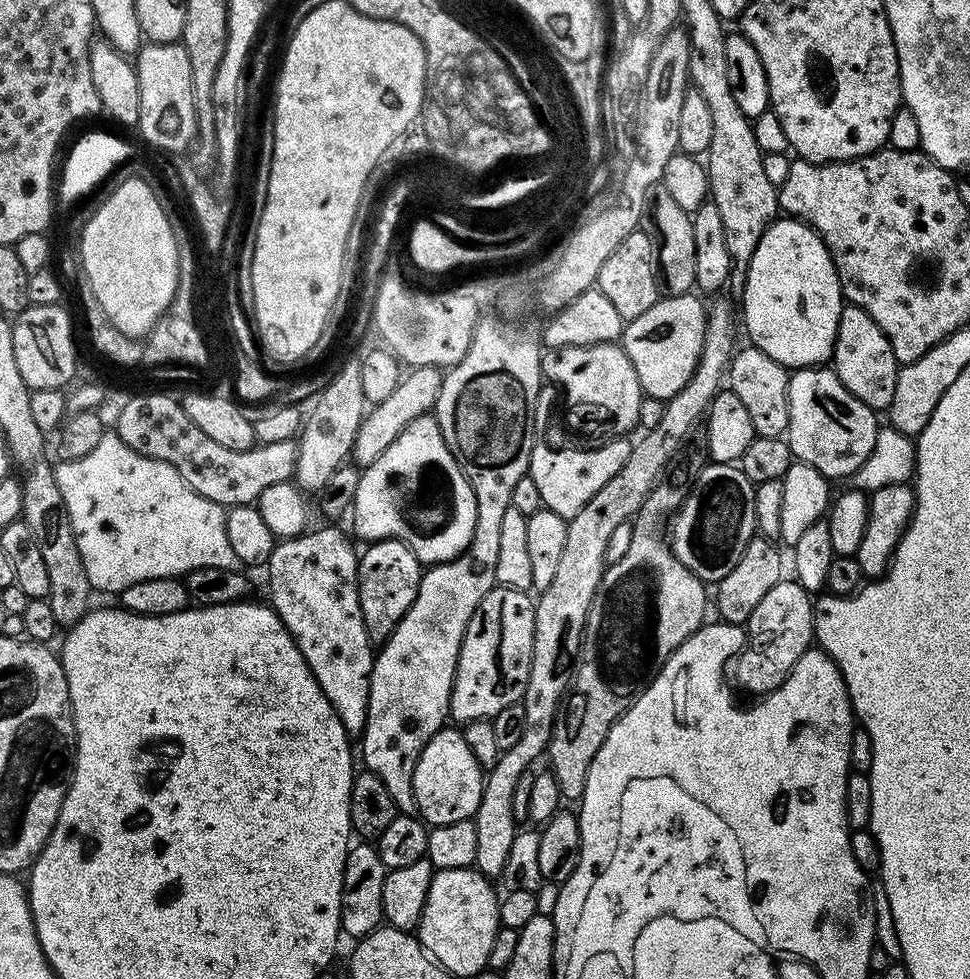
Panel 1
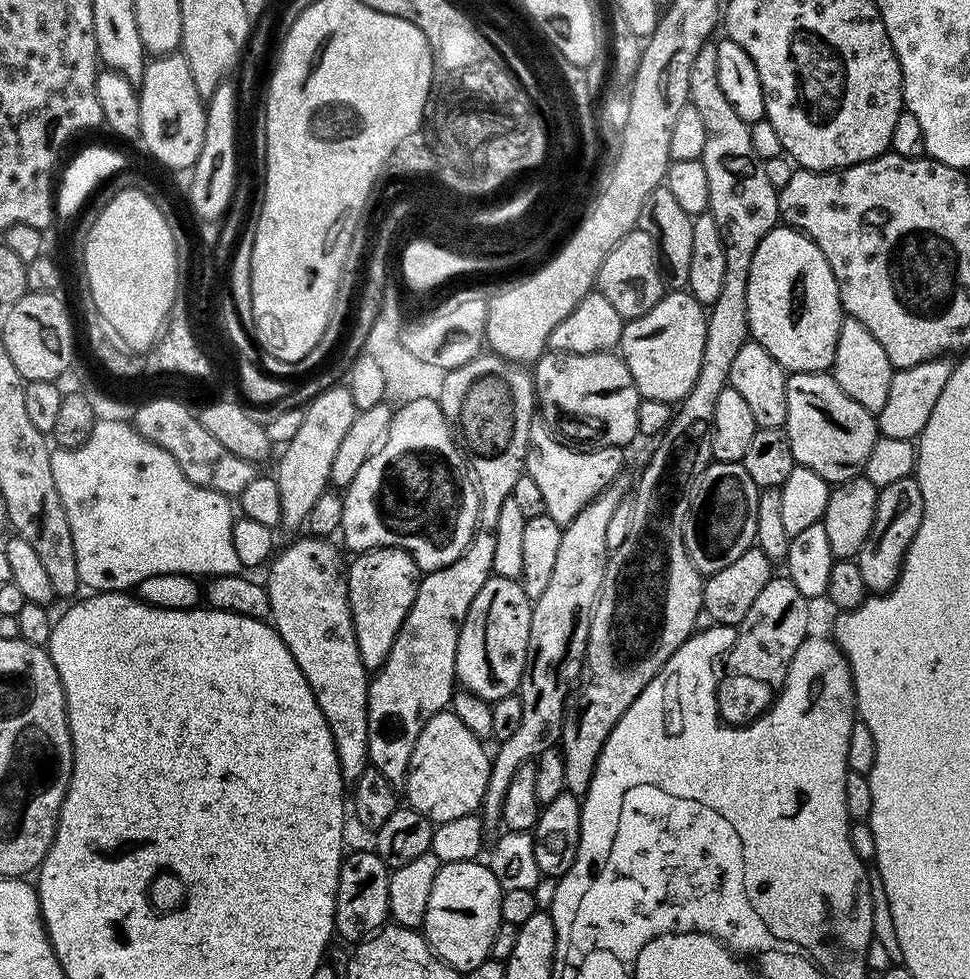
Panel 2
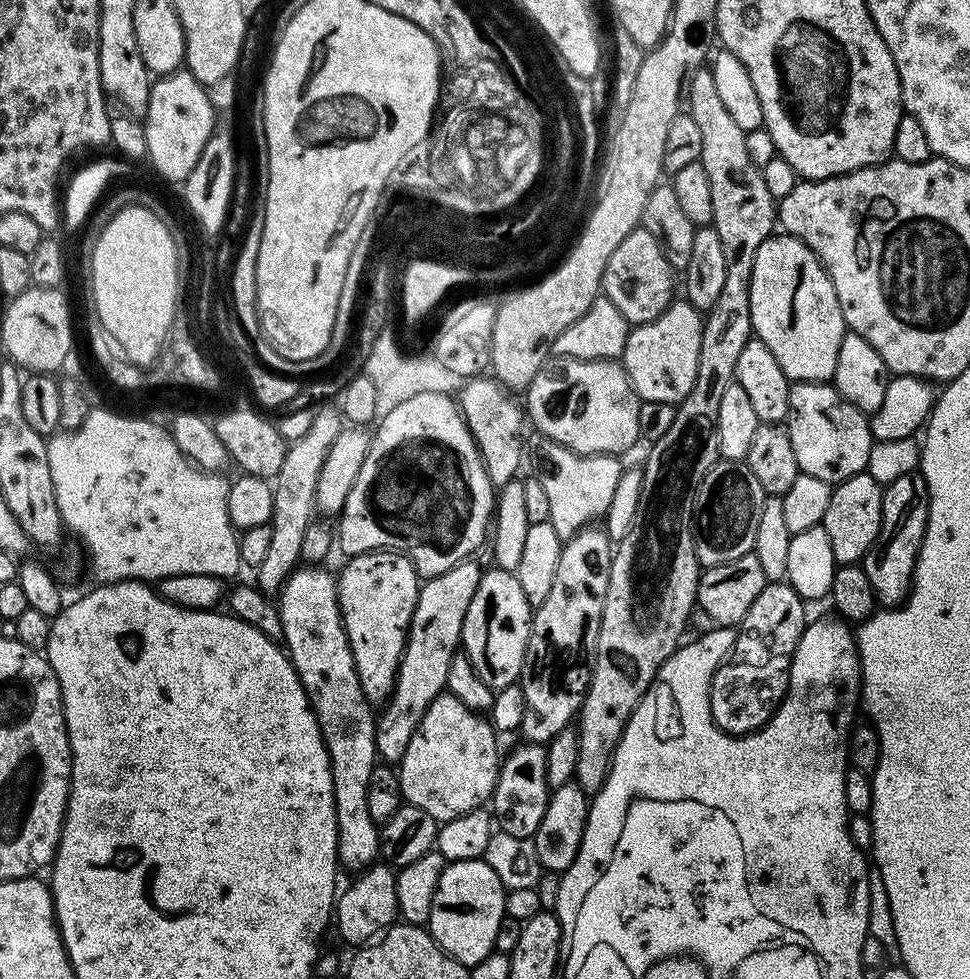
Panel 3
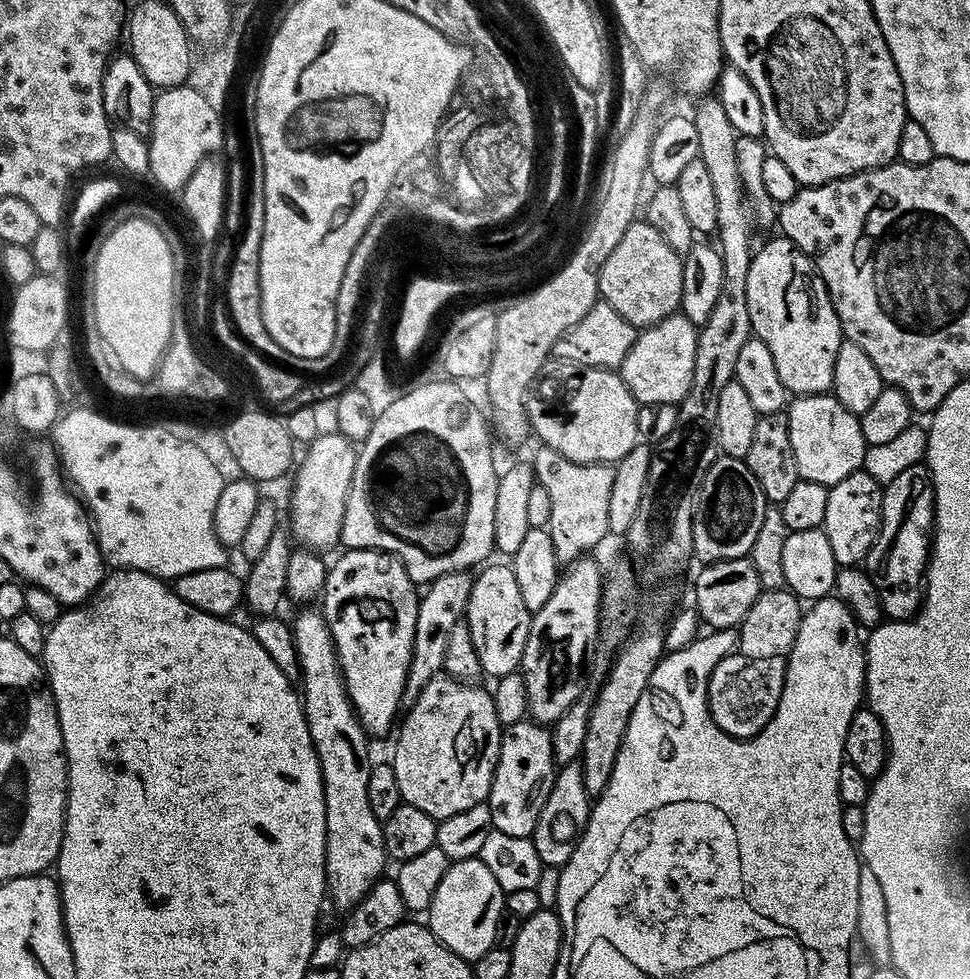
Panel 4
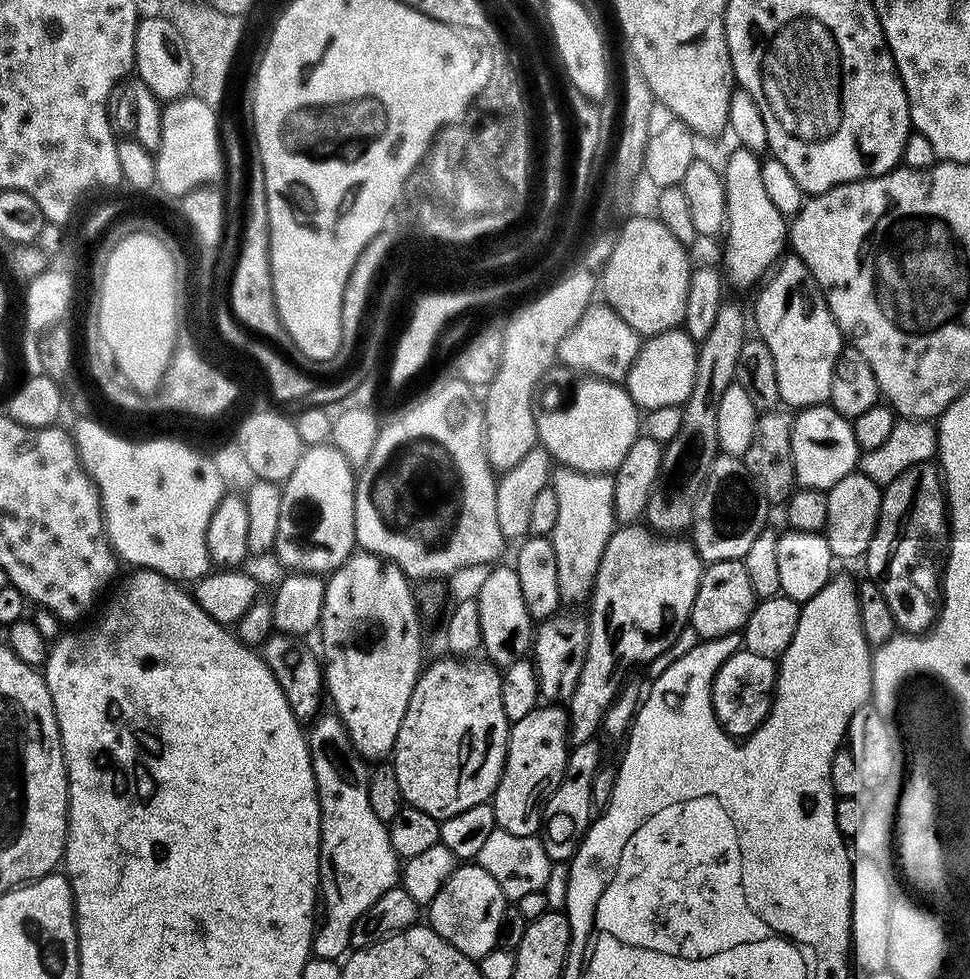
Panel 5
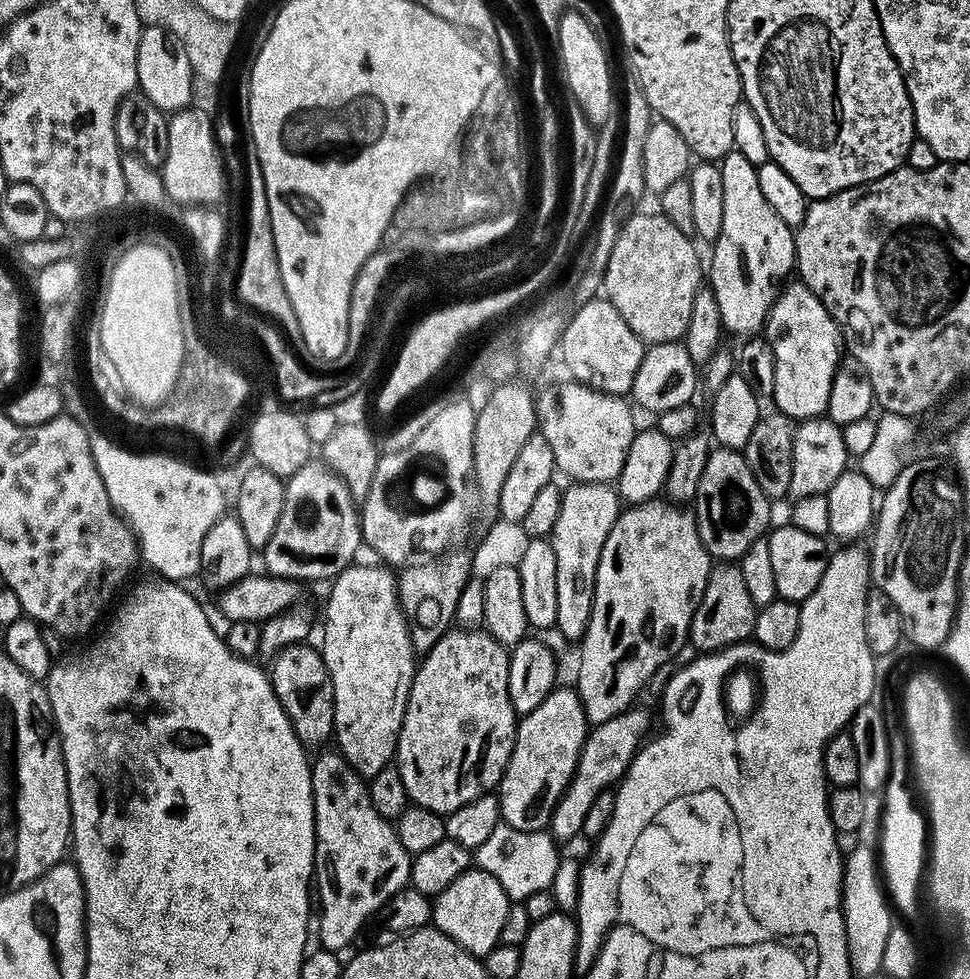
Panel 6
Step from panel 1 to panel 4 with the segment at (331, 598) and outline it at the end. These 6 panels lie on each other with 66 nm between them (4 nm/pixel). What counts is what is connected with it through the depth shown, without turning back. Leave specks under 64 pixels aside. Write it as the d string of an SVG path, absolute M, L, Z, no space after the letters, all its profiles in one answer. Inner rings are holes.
M323 611L304 612L291 625L296 639L296 649L300 655L302 671L302 703L304 715L308 718L308 729L312 745L316 748L322 780L324 797L326 798L326 878L328 879L327 895L343 910L351 910L375 884L385 875L386 853L384 851L384 830L382 821L374 818L374 810L370 810L370 798L366 798L366 782L370 782L370 770L373 757L368 757L370 737L356 716L356 708L344 685L344 673L340 671L340 663L336 657L336 644L328 624L324 621Z

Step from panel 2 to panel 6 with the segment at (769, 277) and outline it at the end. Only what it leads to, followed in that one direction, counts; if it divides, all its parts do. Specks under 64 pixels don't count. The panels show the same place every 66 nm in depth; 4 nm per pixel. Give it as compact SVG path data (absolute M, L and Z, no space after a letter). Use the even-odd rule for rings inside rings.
M799 282L785 283L772 303L766 336L774 354L774 390L771 399L776 400L775 407L797 422L825 415L830 386L842 359L842 340L840 327L834 318L830 318L826 306L822 306L814 290Z

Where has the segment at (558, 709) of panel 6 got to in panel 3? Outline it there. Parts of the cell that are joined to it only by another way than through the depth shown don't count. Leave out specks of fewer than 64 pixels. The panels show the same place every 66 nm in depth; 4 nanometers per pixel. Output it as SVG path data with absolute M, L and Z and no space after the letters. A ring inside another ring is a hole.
M524 742L521 745L521 748L516 748L509 756L507 753L503 757L500 765L500 775L496 778L496 790L492 793L490 808L494 813L494 820L498 825L499 831L506 834L514 834L514 838L532 838L535 837L538 830L538 822L542 822L542 814L546 814L546 806L550 795L548 783L544 781L548 773L546 770L548 753L543 744Z

